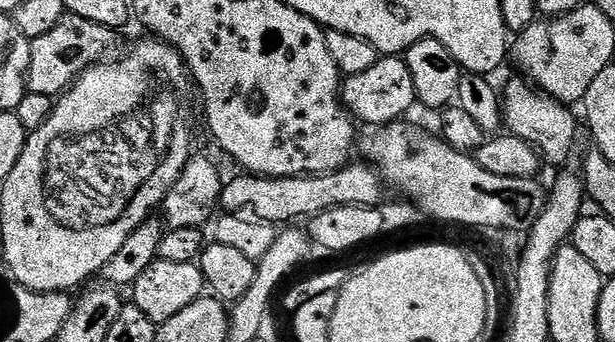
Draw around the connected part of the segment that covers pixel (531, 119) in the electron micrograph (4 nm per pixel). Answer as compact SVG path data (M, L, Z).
M516 76L503 86L503 126L508 133L529 143L546 163L565 162L577 142L577 118L570 107L538 92L524 77Z

